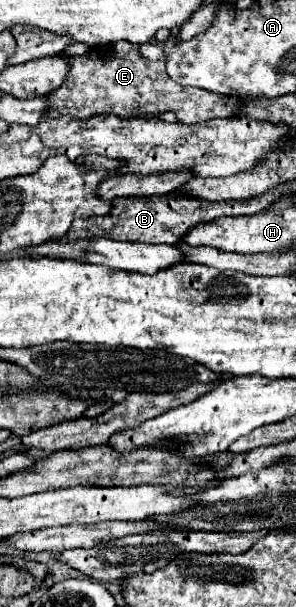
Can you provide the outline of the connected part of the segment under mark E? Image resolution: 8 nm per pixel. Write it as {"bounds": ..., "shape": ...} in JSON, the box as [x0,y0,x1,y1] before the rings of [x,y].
{"bounds":[47,41,243,123],"shape":[[[129,41],[91,47],[87,55],[67,59],[71,63],[69,75],[59,89],[49,93],[47,115],[51,117],[71,115],[75,119],[85,119],[99,113],[113,113],[123,119],[157,119],[161,113],[173,111],[181,123],[203,123],[213,117],[235,117],[243,109],[243,101],[237,97],[221,97],[217,93],[205,93],[205,89],[185,89],[169,81],[165,61],[143,59],[137,53],[137,45]]]}

